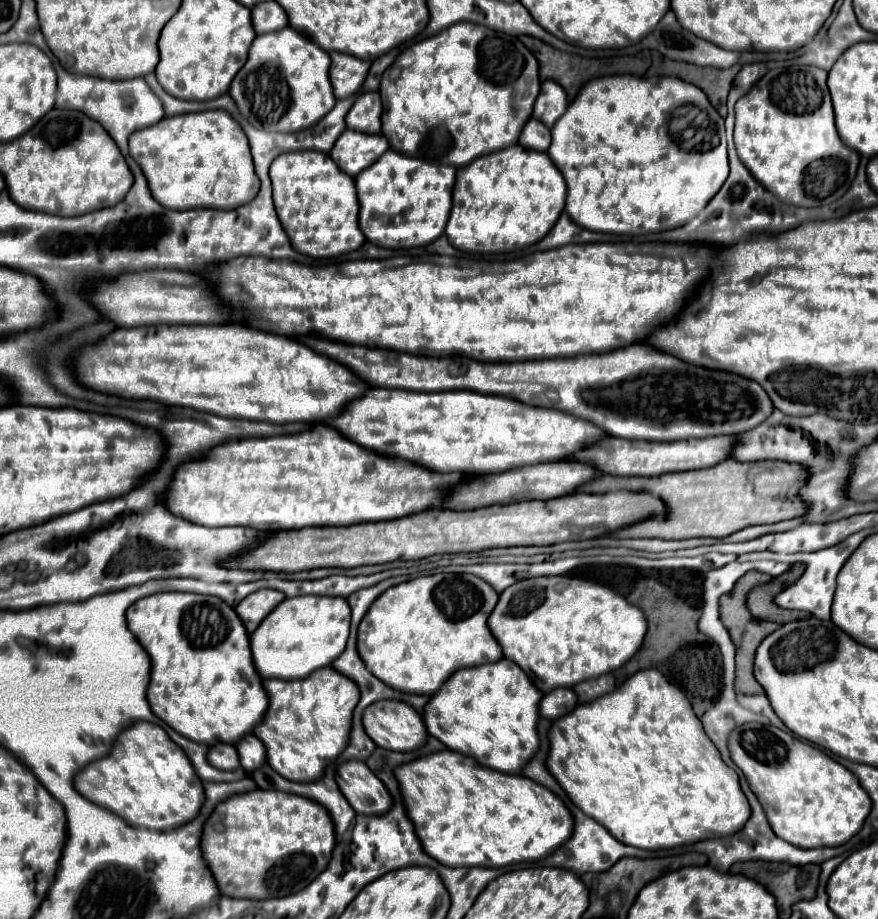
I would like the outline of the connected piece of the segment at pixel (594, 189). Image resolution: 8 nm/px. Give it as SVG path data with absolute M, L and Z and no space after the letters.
M618 74L618 76L602 76L602 78L594 78L594 80L586 82L584 88L574 98L574 102L564 112L564 118L560 118L560 122L556 122L556 126L552 128L552 144L548 148L548 154L550 154L552 162L558 166L558 170L562 172L566 186L568 186L566 212L578 226L592 230L592 232L638 236L638 234L650 234L650 232L678 228L684 222L688 222L688 218L694 218L702 210L702 206L712 200L716 190L720 190L720 186L728 178L724 118L714 110L714 106L708 102L706 94L698 86L692 86L690 82L684 82L684 80L672 78L672 76L642 78L642 76L632 76L632 74Z

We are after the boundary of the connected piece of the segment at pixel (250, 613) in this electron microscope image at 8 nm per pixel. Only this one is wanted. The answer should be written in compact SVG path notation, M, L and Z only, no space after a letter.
M270 588L258 590L258 592L250 594L248 598L244 598L244 600L236 606L236 612L240 614L240 618L242 618L242 622L244 622L246 630L248 630L248 634L252 634L252 632L258 628L258 624L260 624L284 598L286 598L284 592L280 592L280 590L270 590Z

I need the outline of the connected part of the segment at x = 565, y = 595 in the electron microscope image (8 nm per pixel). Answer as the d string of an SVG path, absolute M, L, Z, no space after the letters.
M574 576L526 578L508 586L508 590L500 594L496 608L488 618L488 626L502 646L504 656L528 672L534 678L536 688L544 694L560 686L572 688L578 682L622 668L640 650L648 630L644 612L638 606L632 606L622 594L598 582Z

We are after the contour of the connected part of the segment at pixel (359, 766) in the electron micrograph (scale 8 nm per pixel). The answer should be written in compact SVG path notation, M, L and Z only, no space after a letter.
M350 760L336 770L336 780L350 806L366 816L380 816L392 808L388 788L372 770L358 760Z

